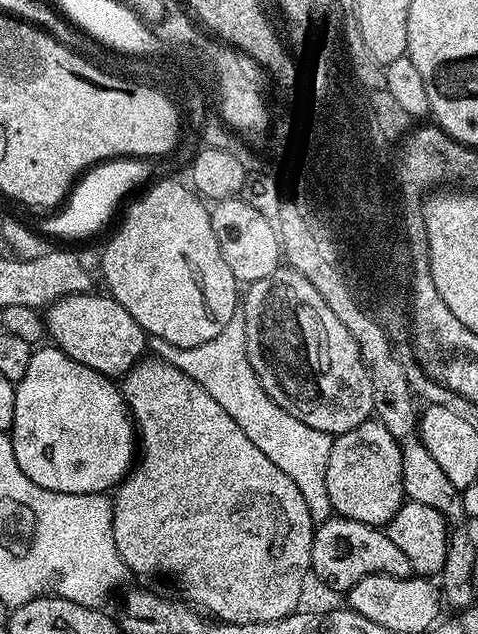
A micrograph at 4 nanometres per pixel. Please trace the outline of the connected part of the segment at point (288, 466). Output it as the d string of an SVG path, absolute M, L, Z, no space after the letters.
M235 317L213 336L205 344L197 344L193 348L170 347L169 361L179 370L184 370L190 378L237 424L241 424L241 432L301 488L301 496L305 496L305 504L309 504L311 521L318 524L332 517L331 501L329 492L325 488L325 468L329 464L329 452L331 451L332 435L321 432L317 428L309 428L309 424L301 424L297 416L289 416L285 408L281 408L268 396L265 388L257 380L257 372L253 372L253 364L249 364L247 345L245 344L245 324L242 317Z

